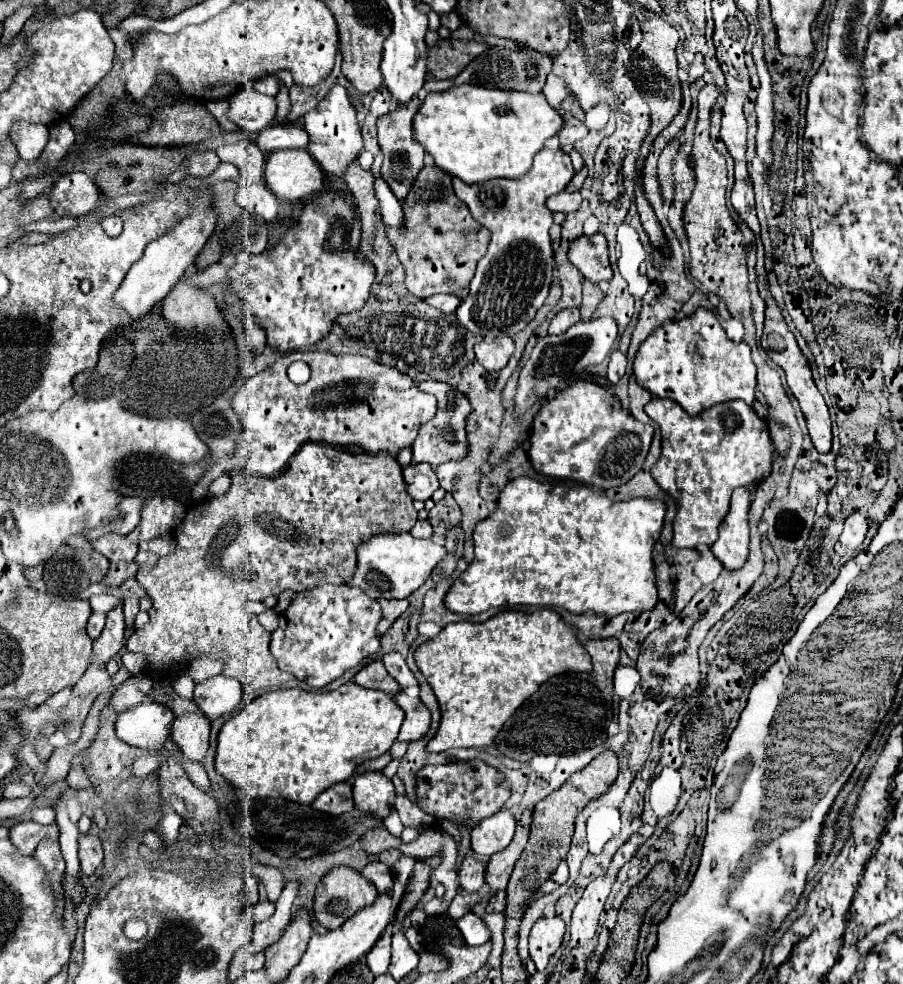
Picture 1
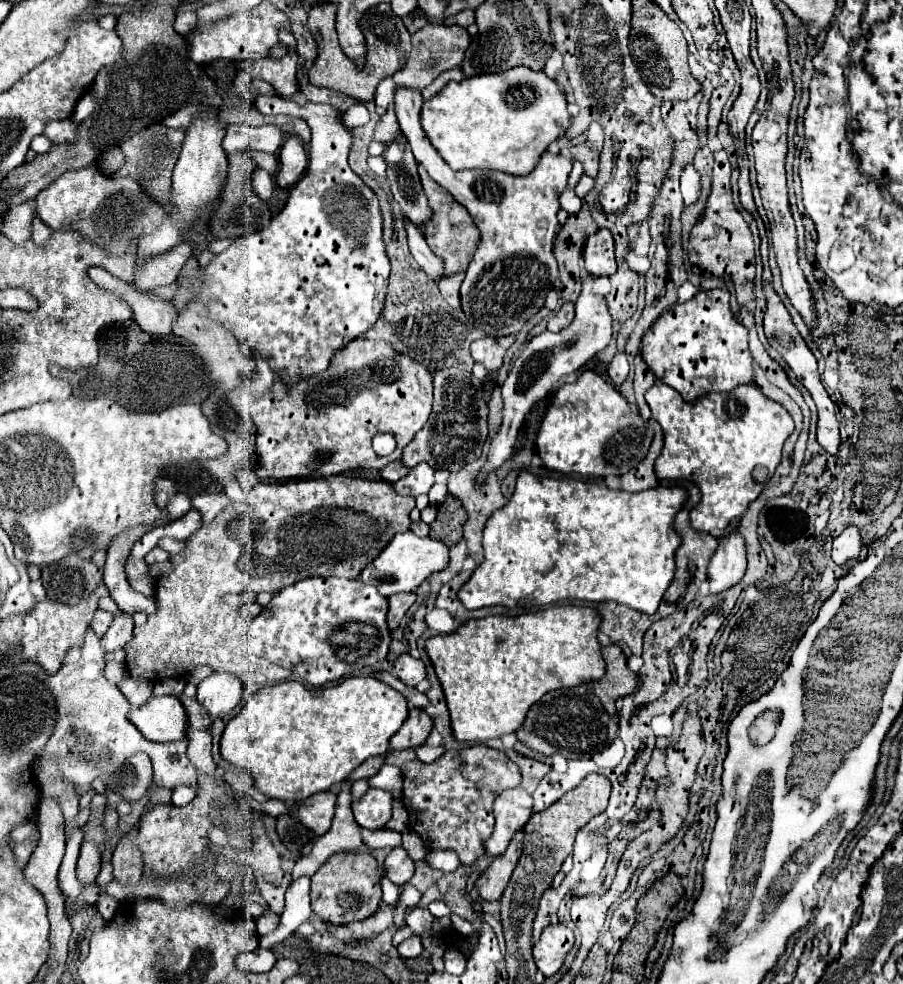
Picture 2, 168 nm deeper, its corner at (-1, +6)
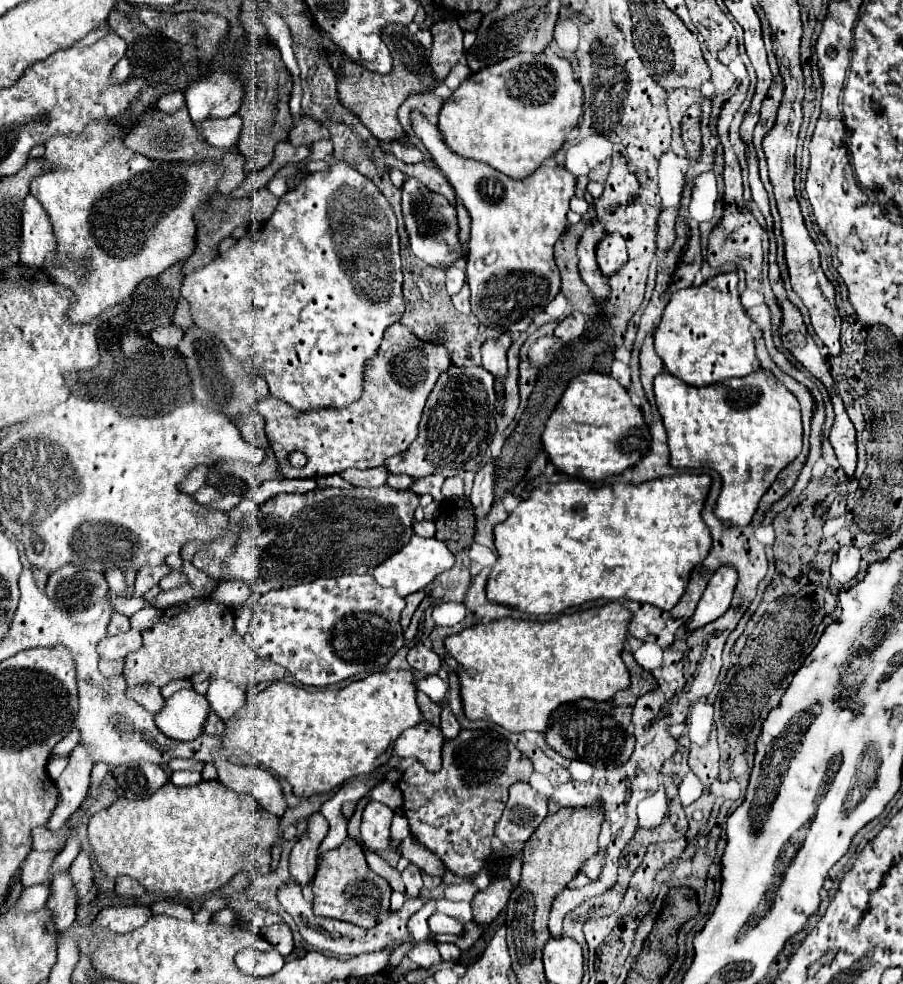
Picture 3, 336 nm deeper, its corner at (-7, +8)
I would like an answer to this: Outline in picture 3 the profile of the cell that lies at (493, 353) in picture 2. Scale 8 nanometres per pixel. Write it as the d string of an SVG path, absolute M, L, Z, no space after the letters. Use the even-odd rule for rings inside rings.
M503 333L501 337L487 339L481 347L483 367L493 377L505 377L507 375L507 349L511 347L513 337L509 333Z

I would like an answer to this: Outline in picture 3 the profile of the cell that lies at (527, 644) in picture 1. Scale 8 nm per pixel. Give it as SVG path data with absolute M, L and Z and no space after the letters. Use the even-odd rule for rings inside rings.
M607 603L585 611L563 613L553 621L531 621L531 619L497 619L489 623L477 623L463 629L461 633L445 637L447 653L459 663L459 687L461 701L467 719L489 721L509 733L539 731L549 727L549 713L561 703L577 699L607 701L617 691L629 687L629 671L621 661L621 649L627 639L627 625L631 613L621 603Z

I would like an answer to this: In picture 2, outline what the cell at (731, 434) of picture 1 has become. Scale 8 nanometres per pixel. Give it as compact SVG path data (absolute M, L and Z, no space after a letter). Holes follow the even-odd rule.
M655 381L655 385L645 393L645 399L651 407L655 421L663 427L663 433L665 433L663 451L655 461L657 477L659 479L693 479L699 485L703 499L691 511L691 525L699 531L713 533L715 537L723 535L733 521L743 517L749 503L759 497L763 485L771 479L773 471L777 469L781 461L783 443L793 433L791 415L781 403L765 397L761 389L753 383L739 385L731 393L707 393L705 397L699 397L697 401L689 403L681 397L681 393L677 393L669 385Z

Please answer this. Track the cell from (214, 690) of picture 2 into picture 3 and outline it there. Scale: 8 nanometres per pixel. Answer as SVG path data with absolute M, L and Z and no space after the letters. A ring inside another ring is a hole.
M211 679L211 685L205 697L211 705L211 711L223 721L233 717L247 703L245 689L227 679Z

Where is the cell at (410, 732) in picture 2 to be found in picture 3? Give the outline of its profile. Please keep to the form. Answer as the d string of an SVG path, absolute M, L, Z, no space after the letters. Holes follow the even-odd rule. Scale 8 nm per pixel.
M421 719L419 725L403 731L395 741L395 755L399 757L417 757L429 771L437 771L441 767L441 747L443 735L441 731Z

